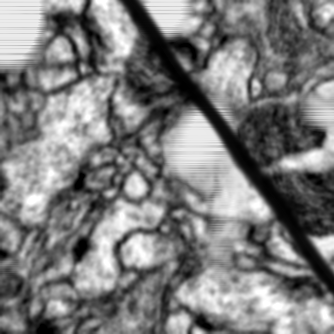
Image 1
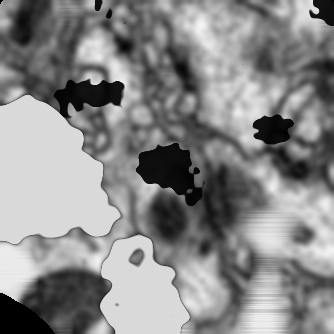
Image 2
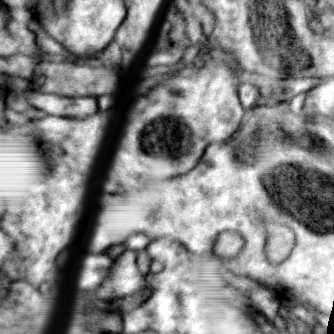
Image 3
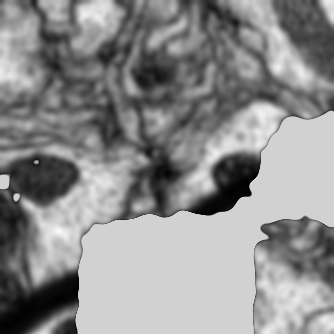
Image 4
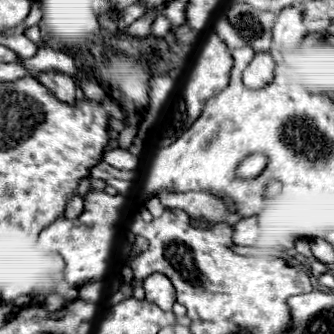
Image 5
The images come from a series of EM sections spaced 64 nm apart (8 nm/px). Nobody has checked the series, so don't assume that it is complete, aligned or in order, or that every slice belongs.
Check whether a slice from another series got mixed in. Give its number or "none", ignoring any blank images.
none

